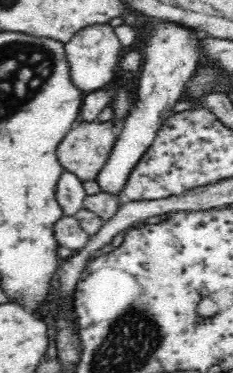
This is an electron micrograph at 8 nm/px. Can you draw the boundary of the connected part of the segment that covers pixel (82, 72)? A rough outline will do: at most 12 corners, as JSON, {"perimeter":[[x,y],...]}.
{"perimeter":[[109,23],[65,43],[73,85],[85,93],[114,79],[122,44]]}

